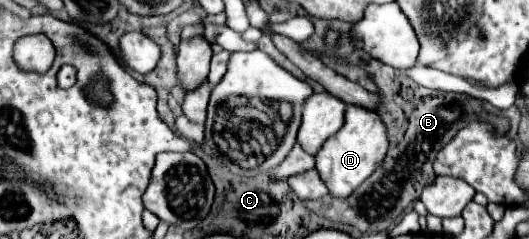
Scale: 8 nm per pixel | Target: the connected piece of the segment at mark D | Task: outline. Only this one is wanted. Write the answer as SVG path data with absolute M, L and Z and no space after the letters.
M348 105L342 129L330 139L326 139L322 149L316 153L316 169L324 179L324 183L328 185L330 195L348 197L364 179L368 179L372 171L378 169L382 159L386 157L386 151L388 151L388 135L380 113L358 105Z

